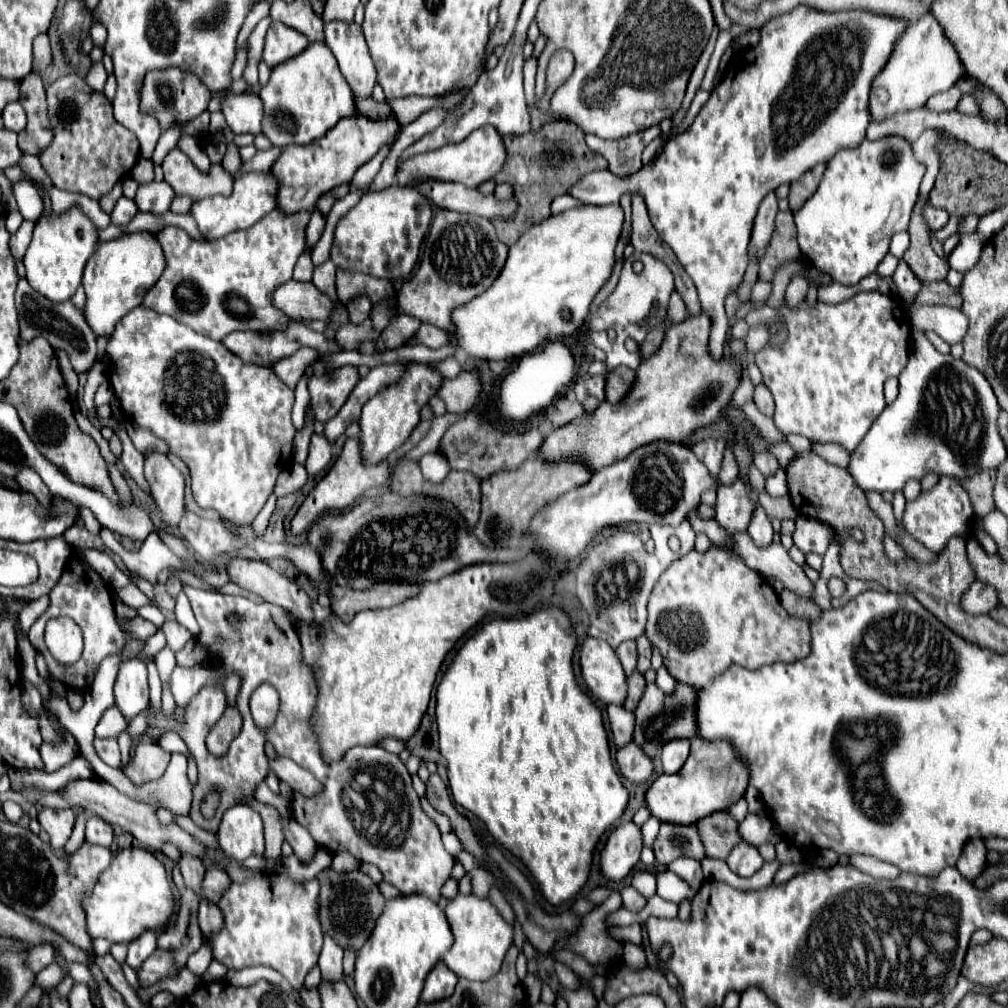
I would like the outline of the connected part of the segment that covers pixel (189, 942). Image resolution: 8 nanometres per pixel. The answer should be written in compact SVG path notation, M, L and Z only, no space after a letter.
M185 890L179 900L179 912L175 922L167 926L167 930L157 940L159 948L175 950L175 960L179 968L185 966L189 954L199 950L203 942L203 932L199 930L197 924L197 906L199 906L199 898L195 896L195 892Z

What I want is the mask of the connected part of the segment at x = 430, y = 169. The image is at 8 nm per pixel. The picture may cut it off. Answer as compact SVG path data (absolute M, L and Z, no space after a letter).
M483 126L475 132L471 132L463 142L457 144L447 144L439 150L431 150L425 154L417 154L415 158L403 160L399 164L399 184L401 186L413 186L421 182L423 178L435 178L435 180L445 180L445 182L461 182L467 188L477 188L481 182L491 180L505 162L505 146L503 146L503 136L499 130L493 126Z

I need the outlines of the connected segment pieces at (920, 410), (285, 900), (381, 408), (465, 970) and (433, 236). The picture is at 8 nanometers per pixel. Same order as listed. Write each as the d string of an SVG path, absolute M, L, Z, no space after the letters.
M913 330L913 352L903 374L899 376L899 396L893 404L885 406L883 414L879 414L863 442L853 450L847 470L865 492L897 492L903 490L911 478L921 480L927 472L969 478L983 468L997 468L1007 458L1005 444L997 432L997 412L999 404L993 388L977 368L967 366L963 360L955 360L951 354L937 352L921 330Z
M261 868L255 878L243 884L233 882L219 902L225 926L221 932L207 936L213 946L213 958L231 970L259 964L271 966L281 972L295 990L299 990L307 972L317 964L323 946L321 924L315 914L317 894L319 878L295 886L271 868Z
M413 364L395 386L387 386L363 406L363 412L359 418L359 426L361 426L359 440L361 440L363 464L379 464L393 450L403 446L403 442L409 438L409 434L419 422L421 406L429 402L429 398L435 394L435 388L439 384L441 384L441 376L435 370L423 364Z
M459 894L449 900L445 914L455 936L455 944L443 954L443 962L457 976L467 980L487 980L495 976L509 946L513 944L513 926L499 914L489 898L479 898L475 894Z
M439 210L425 238L425 252L415 276L397 292L399 308L441 330L451 328L451 310L487 290L499 276L507 258L507 246L495 236L493 224L475 214Z

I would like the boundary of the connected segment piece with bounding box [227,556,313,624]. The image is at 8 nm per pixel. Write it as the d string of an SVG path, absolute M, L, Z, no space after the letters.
M235 556L229 560L227 564L227 574L231 578L231 582L235 582L237 586L261 596L263 600L267 602L273 602L273 604L279 604L283 606L285 610L289 610L291 614L295 614L297 620L305 620L305 622L313 622L313 614L311 614L311 598L295 584L291 582L287 576L279 574L277 570L273 570L265 560L253 560L253 558L243 558L243 556Z

